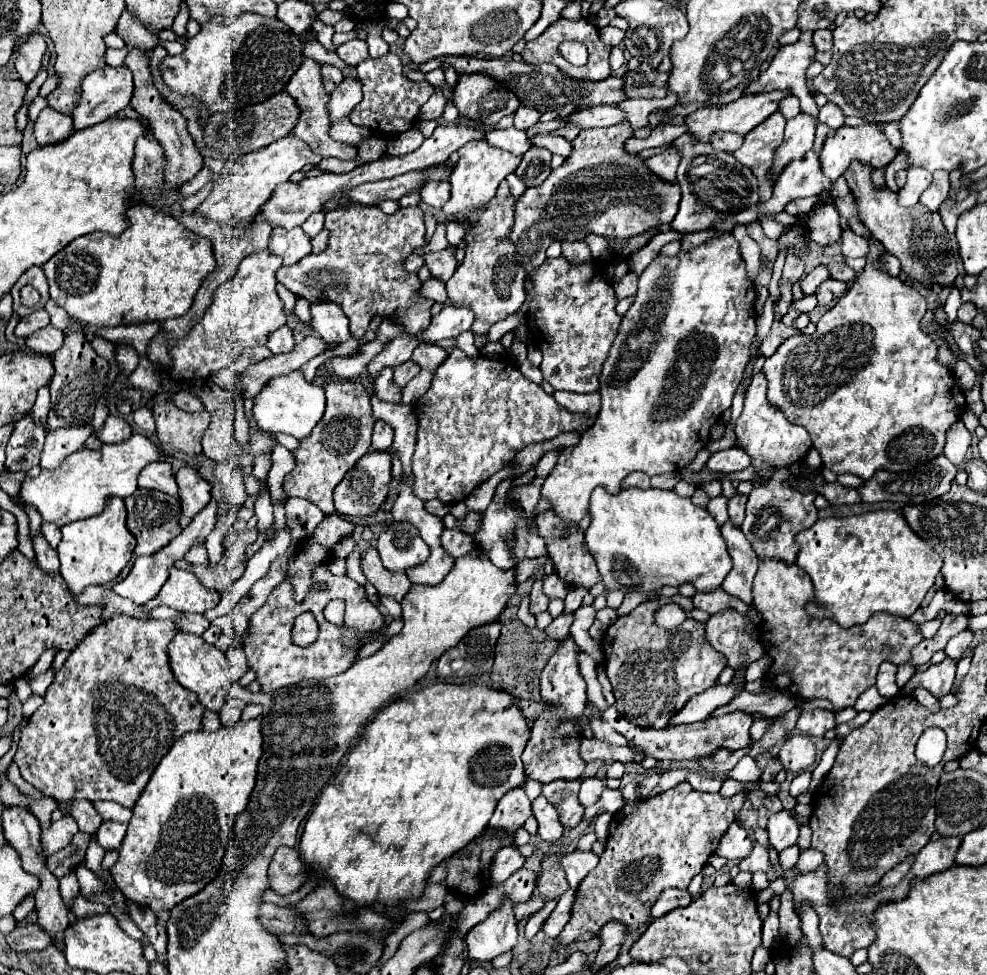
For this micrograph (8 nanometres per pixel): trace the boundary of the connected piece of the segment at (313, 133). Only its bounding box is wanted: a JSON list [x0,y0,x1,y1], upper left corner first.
[286,58,358,160]

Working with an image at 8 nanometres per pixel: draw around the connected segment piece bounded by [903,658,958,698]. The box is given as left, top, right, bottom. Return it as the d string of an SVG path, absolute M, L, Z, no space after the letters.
M946 658L940 664L930 664L930 668L921 673L916 673L904 686L904 690L915 690L923 687L930 690L936 698L942 694L948 694L956 676L956 664L958 660Z

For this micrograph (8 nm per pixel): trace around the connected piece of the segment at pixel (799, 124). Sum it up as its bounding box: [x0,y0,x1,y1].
[772,112,818,174]

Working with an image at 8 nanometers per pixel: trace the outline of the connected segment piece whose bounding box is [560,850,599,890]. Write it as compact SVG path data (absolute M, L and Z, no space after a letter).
M574 850L570 852L562 862L560 866L566 870L566 878L570 882L570 886L576 890L582 882L582 878L595 868L599 862L597 857L592 851L580 851Z

